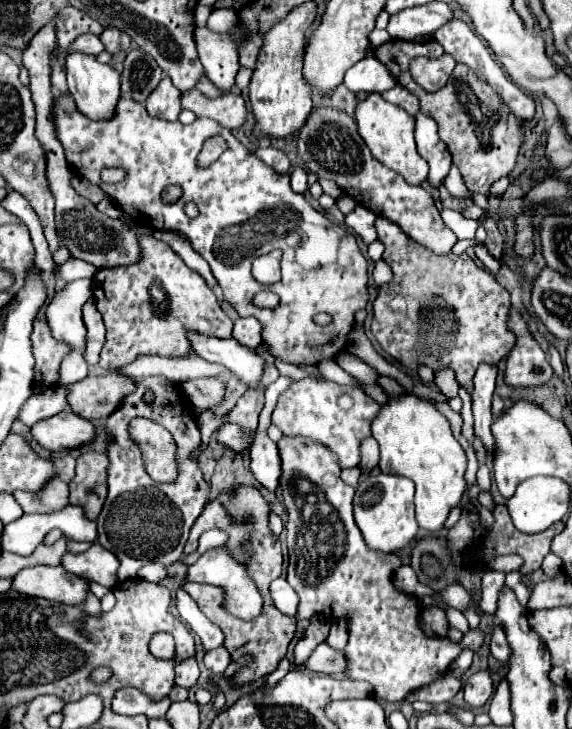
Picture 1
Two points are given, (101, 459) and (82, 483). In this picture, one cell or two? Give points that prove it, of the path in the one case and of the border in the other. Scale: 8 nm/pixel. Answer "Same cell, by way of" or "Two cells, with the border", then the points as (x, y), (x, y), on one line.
Same cell, by way of (91, 472)

